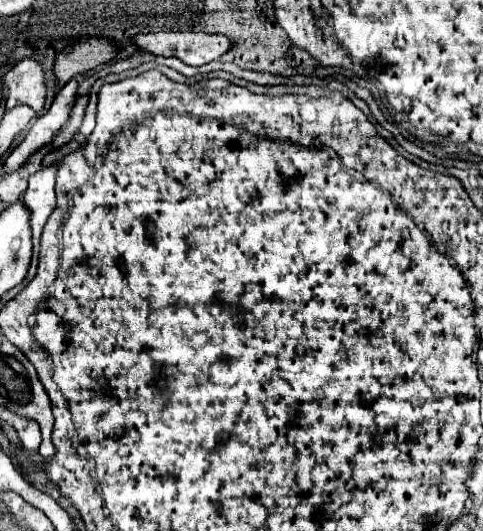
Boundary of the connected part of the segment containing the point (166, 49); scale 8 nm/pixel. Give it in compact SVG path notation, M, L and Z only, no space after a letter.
M149 32L136 36L134 43L159 56L175 56L189 66L203 66L229 52L235 42L225 34L207 32Z

